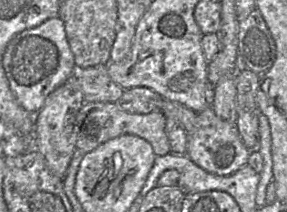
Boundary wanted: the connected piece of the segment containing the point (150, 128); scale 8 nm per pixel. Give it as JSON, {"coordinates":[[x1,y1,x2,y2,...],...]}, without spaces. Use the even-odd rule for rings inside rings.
{"coordinates":[[85,102,76,116,74,128,75,146,87,153,110,139,123,134,130,134,137,135,148,141,156,156,164,156,171,152,165,126,166,117,161,111,137,114,123,110,116,103]]}

